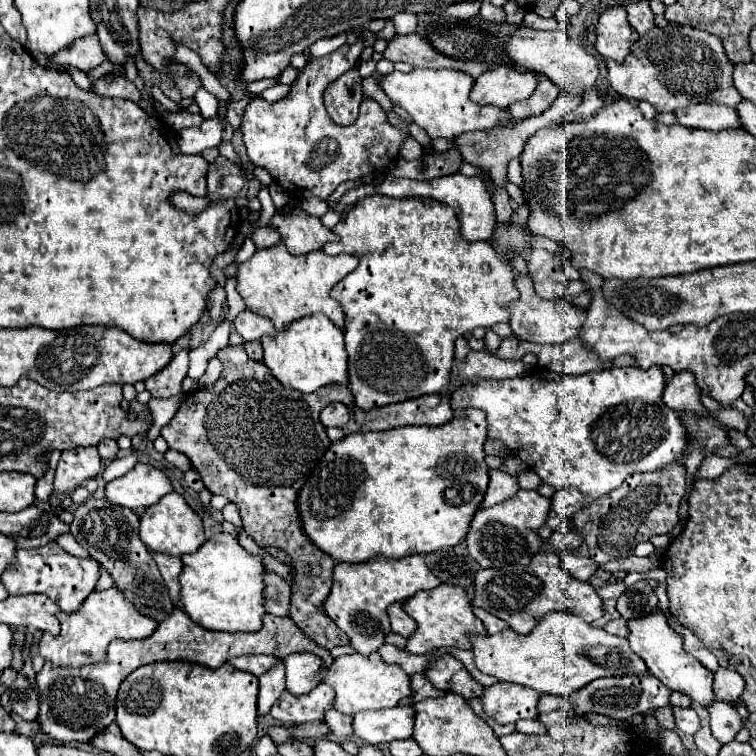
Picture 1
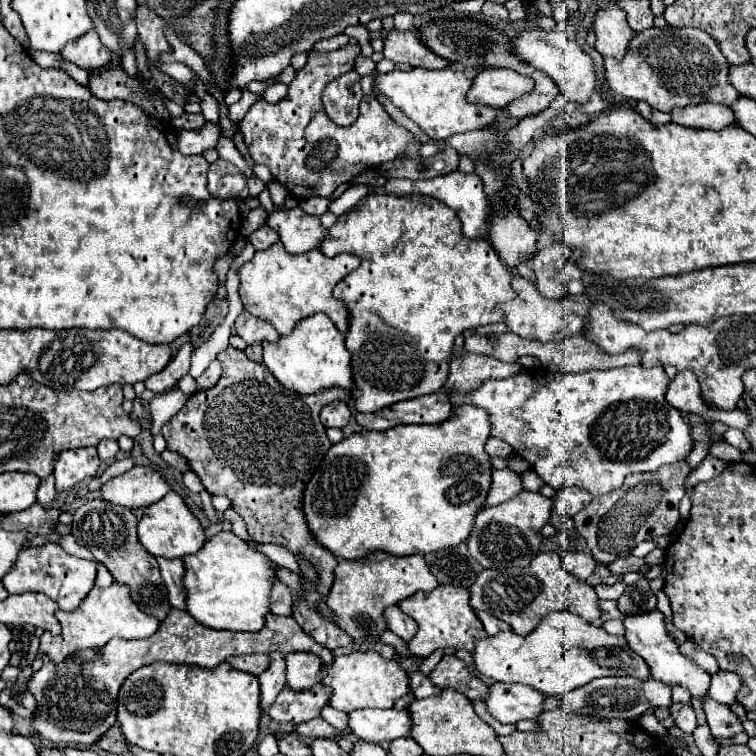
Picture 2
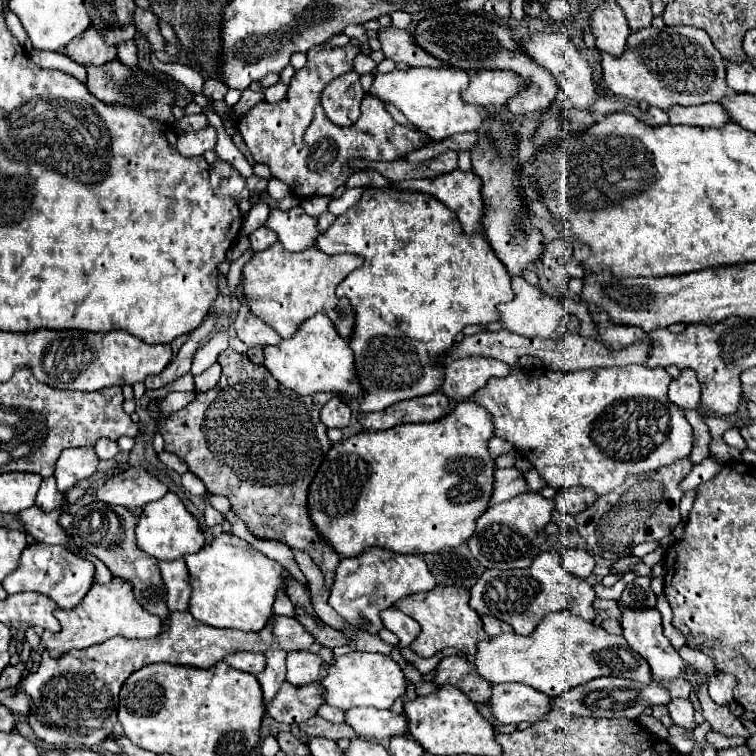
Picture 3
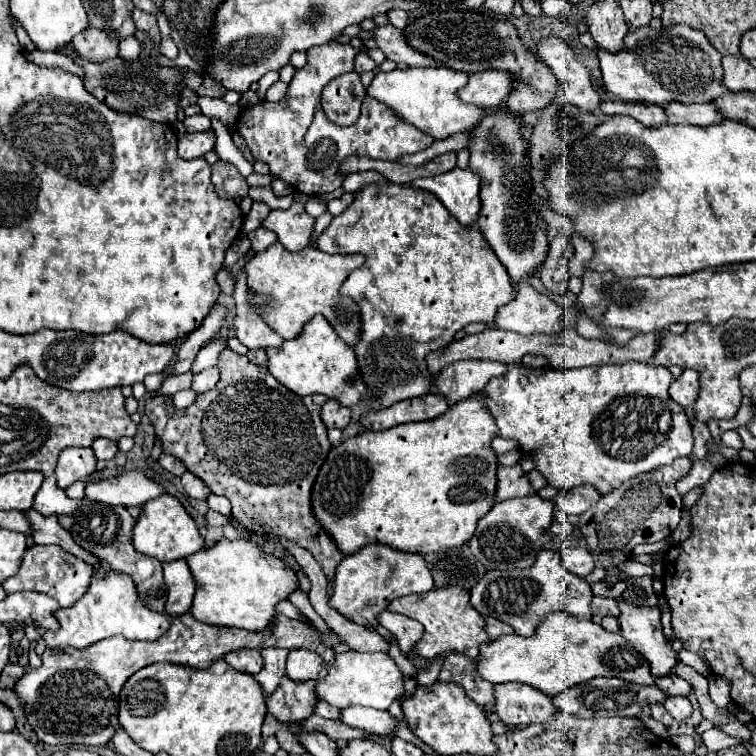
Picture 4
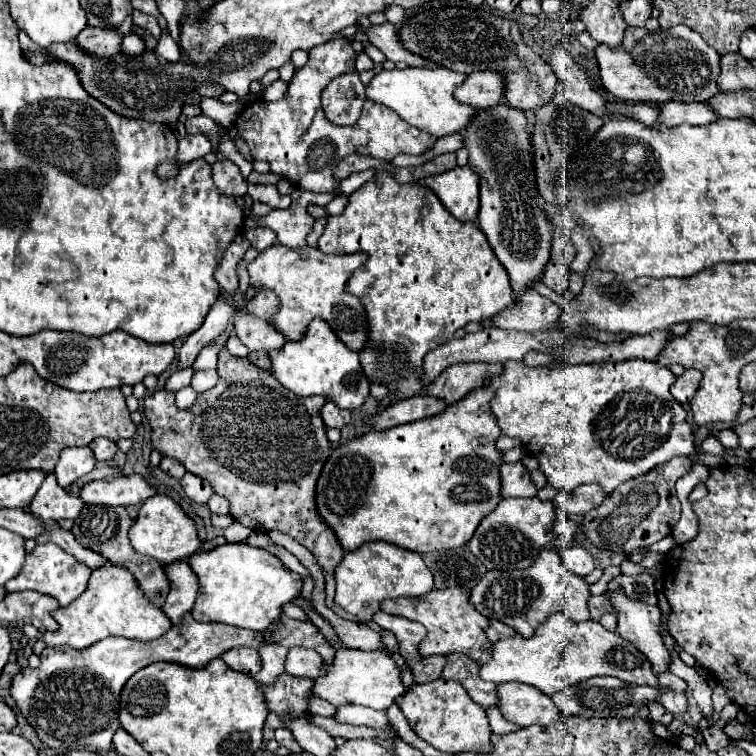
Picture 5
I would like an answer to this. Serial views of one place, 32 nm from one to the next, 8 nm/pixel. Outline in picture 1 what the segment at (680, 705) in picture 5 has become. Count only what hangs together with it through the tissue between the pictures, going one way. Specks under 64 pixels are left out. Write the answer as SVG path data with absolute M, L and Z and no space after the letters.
M674 708L674 716L676 716L678 728L688 736L694 736L702 728L700 718L692 708Z

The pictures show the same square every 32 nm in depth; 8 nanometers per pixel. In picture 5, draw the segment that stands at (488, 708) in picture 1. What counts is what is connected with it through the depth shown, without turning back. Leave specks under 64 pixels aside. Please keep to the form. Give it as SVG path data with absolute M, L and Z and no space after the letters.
M520 682L498 686L498 708L508 722L518 726L548 726L560 720L560 710L550 696Z

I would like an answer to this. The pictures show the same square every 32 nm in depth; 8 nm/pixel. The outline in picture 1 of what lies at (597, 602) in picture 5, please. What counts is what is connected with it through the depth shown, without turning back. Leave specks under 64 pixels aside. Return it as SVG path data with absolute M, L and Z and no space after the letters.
M604 600L604 616L602 616L600 620L596 620L592 626L594 626L594 628L602 628L608 620L618 618L620 614L616 612L616 608L614 608L614 606L616 606L616 600Z

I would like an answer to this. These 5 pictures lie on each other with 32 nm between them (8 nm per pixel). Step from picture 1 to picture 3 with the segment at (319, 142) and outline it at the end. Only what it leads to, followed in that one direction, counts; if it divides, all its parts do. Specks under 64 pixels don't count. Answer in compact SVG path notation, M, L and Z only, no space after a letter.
M352 44L340 48L312 48L306 54L306 66L294 74L284 100L276 104L262 100L238 120L238 130L252 158L266 164L272 176L282 180L298 198L332 196L332 192L356 172L352 168L354 160L396 160L428 142L422 140L418 132L396 124L380 100L362 100L360 118L350 128L340 128L328 120L320 104L320 94L330 80L352 70L358 52L360 48Z

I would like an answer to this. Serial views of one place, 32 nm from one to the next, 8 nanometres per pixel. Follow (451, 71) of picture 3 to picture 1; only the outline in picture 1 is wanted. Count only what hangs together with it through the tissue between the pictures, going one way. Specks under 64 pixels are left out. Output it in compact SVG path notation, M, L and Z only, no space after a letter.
M412 70L410 74L404 72L392 72L380 80L382 90L388 94L388 98L402 106L418 124L426 130L426 134L436 138L456 138L466 132L476 130L492 130L500 126L508 126L510 116L508 110L496 108L496 106L480 106L470 100L470 90L474 86L474 78L466 72L458 70Z

